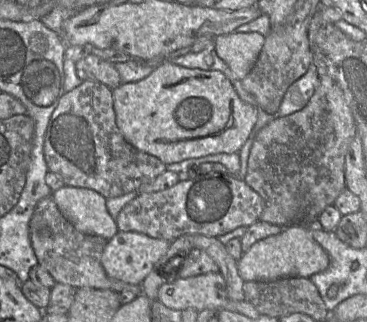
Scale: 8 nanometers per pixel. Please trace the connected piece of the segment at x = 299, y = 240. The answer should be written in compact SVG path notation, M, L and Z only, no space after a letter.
M293 224L281 233L262 239L253 244L237 261L239 275L244 281L273 281L282 278L310 278L312 275L325 271L330 264L328 253L313 239L305 224Z

